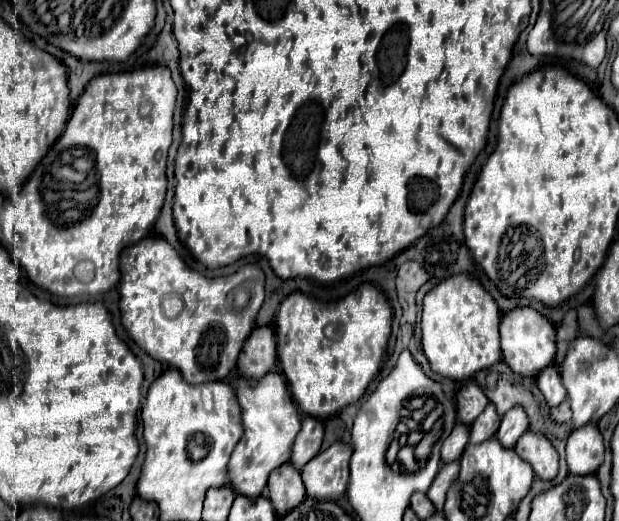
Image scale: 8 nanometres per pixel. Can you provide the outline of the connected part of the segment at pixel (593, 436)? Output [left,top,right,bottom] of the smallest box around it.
[567,423,603,475]

